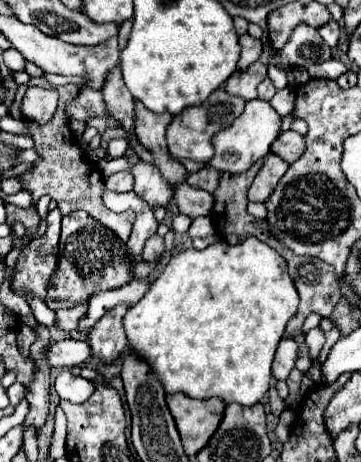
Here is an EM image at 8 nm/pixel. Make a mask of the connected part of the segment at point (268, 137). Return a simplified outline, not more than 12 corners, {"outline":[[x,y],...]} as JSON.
{"outline":[[268,101],[212,139],[214,169],[246,171],[270,151],[282,117]]}

